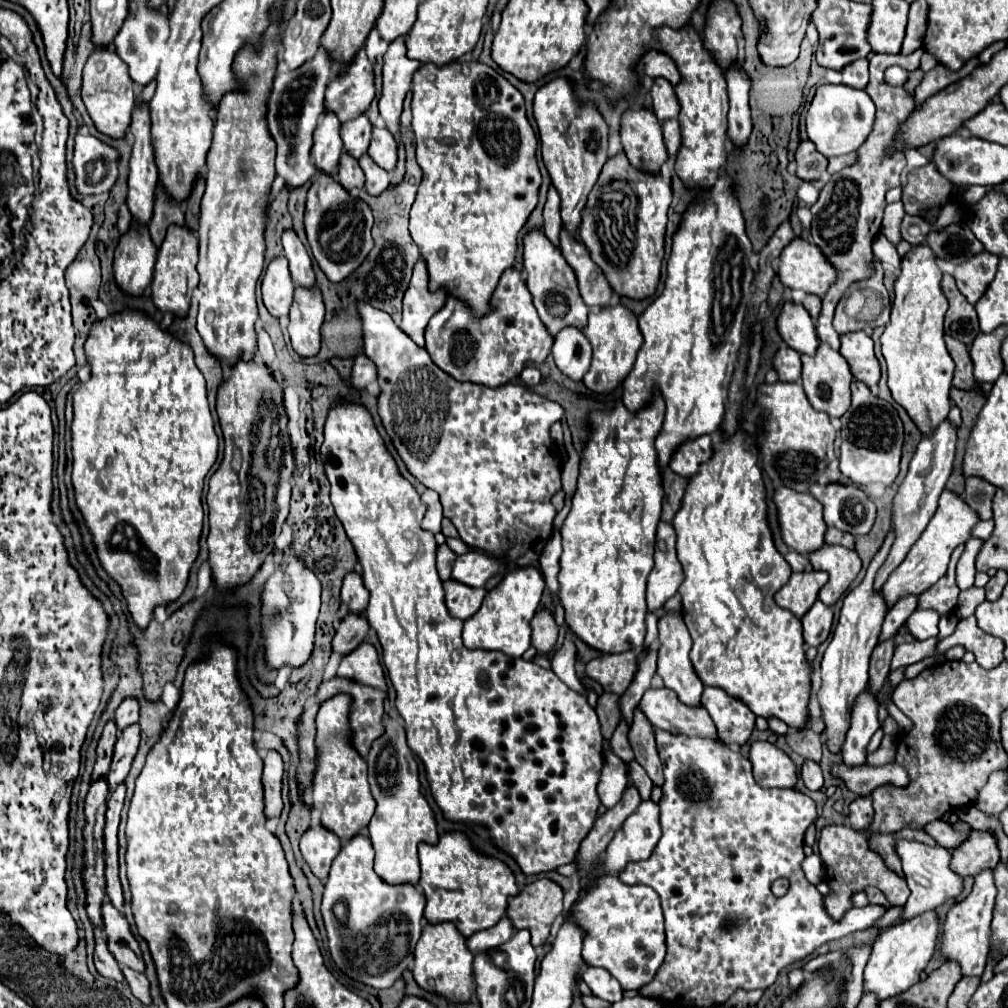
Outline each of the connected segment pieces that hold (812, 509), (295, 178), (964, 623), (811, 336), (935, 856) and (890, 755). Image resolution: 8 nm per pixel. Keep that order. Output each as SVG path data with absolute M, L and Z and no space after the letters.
M778 487L774 501L780 515L782 539L790 549L810 555L826 545L824 533L828 525L824 523L824 507L816 497Z
M320 47L318 53L300 65L300 69L278 73L274 79L272 95L268 99L268 129L278 145L276 155L276 175L284 177L286 187L304 185L312 173L314 165L310 165L310 149L312 149L312 133L318 121L318 115L324 111L324 89L332 79L332 57Z
M966 617L966 619L960 619L958 625L956 625L956 631L952 635L948 635L946 639L938 641L938 647L936 647L936 657L926 657L914 665L908 665L910 669L916 669L916 675L926 669L926 667L932 667L936 665L938 659L946 659L946 651L954 645L964 645L968 651L974 651L976 655L976 661L982 665L982 667L996 667L1002 659L1004 659L1004 643L994 637L994 635L988 635L984 633L978 623L976 623L976 617Z
M786 303L778 317L778 331L782 339L804 355L814 355L820 339L816 335L816 327L808 315L808 311L798 303Z
M898 841L896 851L902 859L904 877L912 891L904 905L904 913L902 913L900 921L904 921L908 917L916 917L928 909L936 909L946 899L956 899L958 895L962 895L964 879L962 879L962 875L958 875L950 869L950 859L952 859L950 851L946 851L942 847L930 847L930 845L918 843L918 841Z
M884 737L880 747L866 757L866 765L872 765L872 767L888 765L888 761L894 761L894 753L896 753L896 743L892 739Z

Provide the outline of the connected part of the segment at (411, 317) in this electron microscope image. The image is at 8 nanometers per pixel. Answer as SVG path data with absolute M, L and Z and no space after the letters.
M420 257L414 265L412 281L404 293L404 311L400 323L400 329L404 329L404 333L420 347L424 347L424 329L430 317L444 305L446 297L444 287L436 291L428 289L428 267Z

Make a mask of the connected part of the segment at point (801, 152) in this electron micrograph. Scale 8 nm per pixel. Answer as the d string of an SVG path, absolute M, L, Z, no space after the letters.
M802 141L798 151L796 151L796 175L804 181L818 181L822 177L826 177L826 167L828 167L828 159L818 153L816 145L812 141Z

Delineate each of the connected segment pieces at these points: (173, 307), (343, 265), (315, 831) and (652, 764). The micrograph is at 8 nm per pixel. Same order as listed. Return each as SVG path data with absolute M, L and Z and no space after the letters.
M170 225L164 243L158 249L158 261L154 267L152 279L152 299L160 311L172 311L176 315L186 315L190 307L190 297L194 287L198 285L198 239L194 231L186 229L186 225Z
M320 171L314 177L308 189L304 225L306 225L306 235L308 235L312 255L332 283L338 283L344 277L348 277L364 261L364 257L372 249L372 237L370 237L372 223L374 217L368 203L364 203L358 197L352 197L336 181L334 175Z
M322 825L310 827L302 839L300 839L300 851L304 861L310 865L312 873L324 881L328 877L330 871L330 863L336 857L336 853L340 851L342 841L340 837L336 837L332 831L328 831Z
M640 707L634 709L634 719L632 719L628 739L632 745L634 757L646 769L648 777L654 781L654 785L662 785L664 783L662 781L662 763L658 759L654 727L650 721L646 721L646 715L640 711Z

